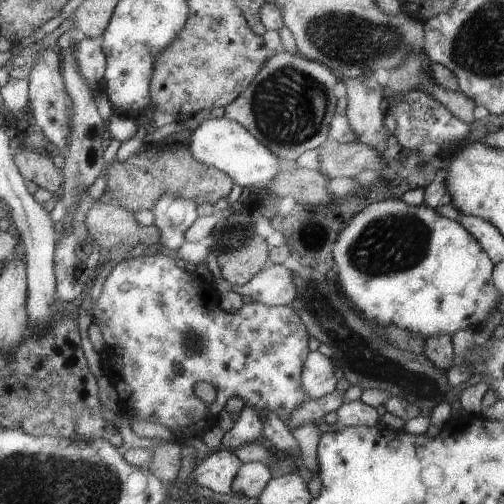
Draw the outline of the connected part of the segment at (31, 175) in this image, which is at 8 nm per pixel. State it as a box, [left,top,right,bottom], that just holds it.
[15,152,61,192]

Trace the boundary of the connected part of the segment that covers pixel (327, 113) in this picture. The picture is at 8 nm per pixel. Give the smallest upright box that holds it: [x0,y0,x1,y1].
[225,50,339,162]

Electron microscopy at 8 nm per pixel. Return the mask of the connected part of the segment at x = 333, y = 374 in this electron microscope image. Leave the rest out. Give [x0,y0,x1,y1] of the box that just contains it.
[302,350,340,399]

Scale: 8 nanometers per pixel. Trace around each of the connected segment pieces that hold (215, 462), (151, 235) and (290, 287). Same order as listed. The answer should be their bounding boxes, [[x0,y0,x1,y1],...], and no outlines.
[[191,447,244,495],[87,202,161,251],[229,263,298,306]]

